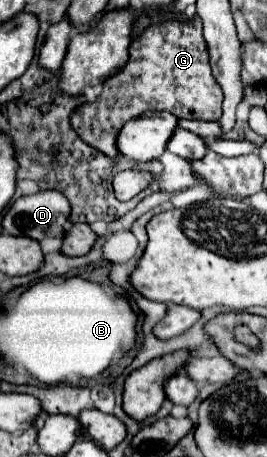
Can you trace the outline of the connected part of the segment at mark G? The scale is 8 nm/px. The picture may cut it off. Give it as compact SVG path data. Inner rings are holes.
M195 16L191 22L159 22L149 26L139 38L129 46L129 62L115 76L105 80L103 94L93 102L81 106L71 124L75 132L93 148L115 158L119 128L131 118L141 116L147 110L165 110L177 118L189 120L217 120L221 116L223 92L211 74L209 50L203 38L201 20ZM159 58L159 62L151 62Z

